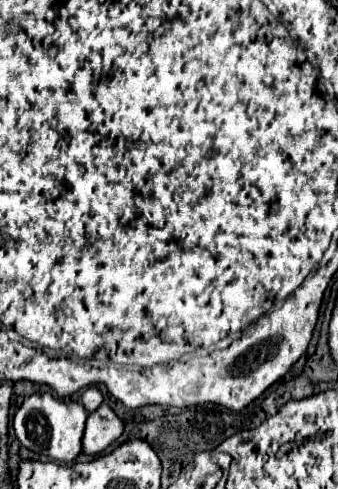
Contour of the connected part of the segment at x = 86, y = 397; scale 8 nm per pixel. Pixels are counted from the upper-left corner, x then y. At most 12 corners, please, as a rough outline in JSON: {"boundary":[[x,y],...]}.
{"boundary":[[96,386],[86,388],[82,404],[94,412],[102,404],[102,392]]}

